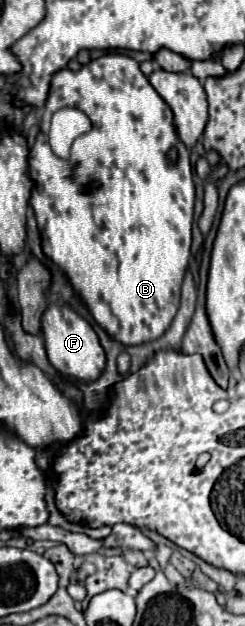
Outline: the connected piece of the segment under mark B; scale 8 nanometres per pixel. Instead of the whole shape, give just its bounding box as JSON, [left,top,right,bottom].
[28,53,195,345]

